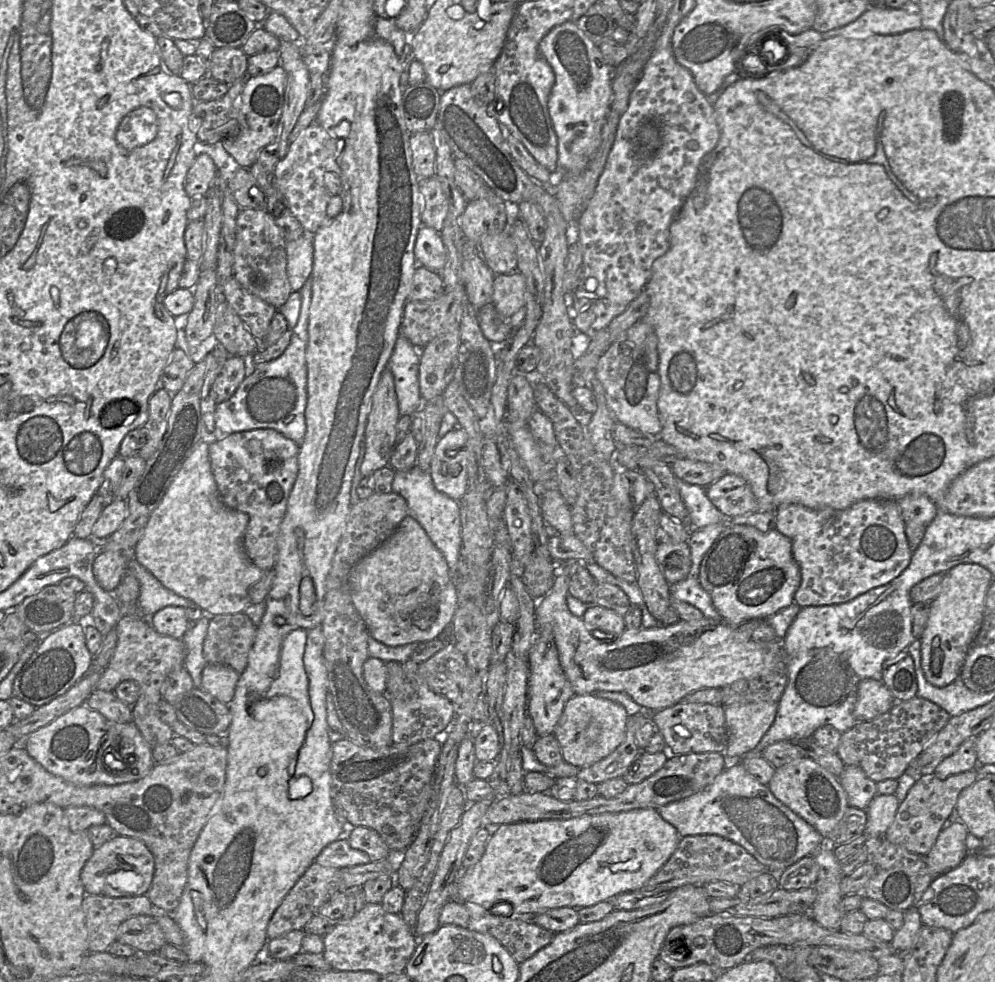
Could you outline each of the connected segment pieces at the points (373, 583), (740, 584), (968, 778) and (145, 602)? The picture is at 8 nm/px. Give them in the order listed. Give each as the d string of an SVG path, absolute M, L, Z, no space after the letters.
M409 515L383 544L352 567L348 584L369 636L387 646L437 638L452 623L457 608L456 586L444 556Z
M725 521L723 530L704 554L699 583L730 626L749 620L763 620L794 602L800 584L800 570L793 558L791 540L776 528L761 532L753 526Z
M976 768L943 780L937 778L934 773L921 776L909 790L905 800L900 803L895 819L884 835L885 840L925 857L941 830L948 824L960 793L978 779Z
M135 559L129 561L128 571L135 575L140 585L136 606L143 617L150 618L154 613L166 606L187 608L194 604L191 600L179 596L163 586L155 576Z

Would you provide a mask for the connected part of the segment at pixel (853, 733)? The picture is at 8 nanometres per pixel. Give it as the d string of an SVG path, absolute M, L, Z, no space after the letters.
M918 696L896 702L885 714L857 723L843 732L837 754L845 766L860 767L875 783L900 778L924 748L945 727L951 716L937 704Z

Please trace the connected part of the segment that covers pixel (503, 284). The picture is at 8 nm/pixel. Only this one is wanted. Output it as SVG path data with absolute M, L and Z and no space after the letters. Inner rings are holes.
M517 270L495 275L491 303L499 315L510 317L525 305L526 282Z

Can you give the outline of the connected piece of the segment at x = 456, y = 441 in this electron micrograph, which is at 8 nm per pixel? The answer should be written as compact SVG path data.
M454 427L437 440L430 464L435 488L456 501L467 490L467 441L466 431Z

